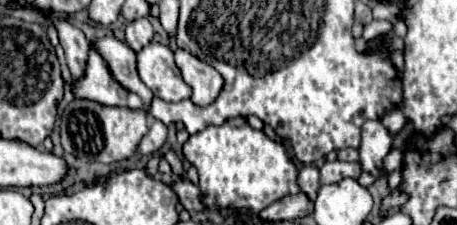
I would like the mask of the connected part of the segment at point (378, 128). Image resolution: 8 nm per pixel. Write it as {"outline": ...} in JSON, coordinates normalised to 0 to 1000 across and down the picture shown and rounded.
{"outline":[[[801,538],[792,564],[792,627],[783,653],[788,733],[796,760],[827,778],[836,707],[858,662],[858,600],[832,538]]]}

